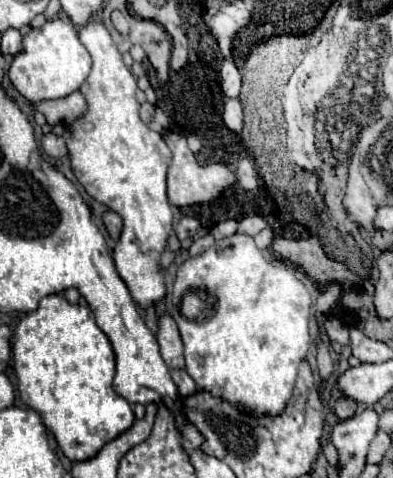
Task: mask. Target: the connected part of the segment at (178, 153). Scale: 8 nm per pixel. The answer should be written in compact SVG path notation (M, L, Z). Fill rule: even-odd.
M167 131L165 141L167 141L169 149L173 151L173 161L171 161L169 173L167 173L167 195L169 195L171 205L187 207L187 205L197 205L197 203L211 203L225 189L235 185L235 179L237 179L235 171L231 171L225 163L207 163L205 167L199 165L195 155L187 147L187 141L185 141L185 137L181 133Z

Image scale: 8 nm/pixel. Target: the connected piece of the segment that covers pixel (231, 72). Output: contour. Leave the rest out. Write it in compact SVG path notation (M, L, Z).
M223 59L221 63L221 89L227 97L239 97L241 89L241 71L233 59Z

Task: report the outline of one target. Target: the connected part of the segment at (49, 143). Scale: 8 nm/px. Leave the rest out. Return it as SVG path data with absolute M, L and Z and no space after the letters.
M49 133L45 135L43 139L43 149L47 155L51 157L65 157L67 155L67 145L65 145L65 139L55 135L55 133Z

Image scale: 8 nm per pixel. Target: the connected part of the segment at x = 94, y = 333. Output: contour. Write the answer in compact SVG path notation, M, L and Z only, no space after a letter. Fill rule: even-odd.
M61 295L43 297L39 307L15 327L13 361L21 399L41 415L67 459L85 461L95 457L103 445L133 425L131 405L111 385L115 375L111 341L97 327L87 305L73 305Z

